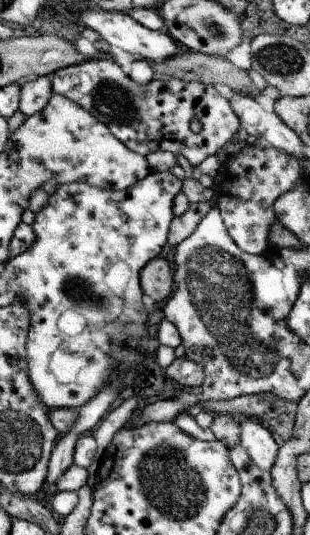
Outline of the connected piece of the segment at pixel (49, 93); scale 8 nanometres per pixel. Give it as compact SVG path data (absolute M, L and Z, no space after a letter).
M46 77L23 81L21 86L20 111L30 117L41 112L53 96L52 82Z

